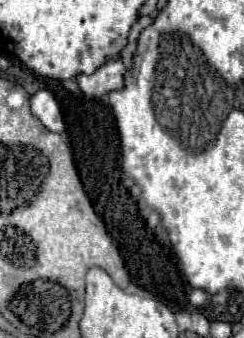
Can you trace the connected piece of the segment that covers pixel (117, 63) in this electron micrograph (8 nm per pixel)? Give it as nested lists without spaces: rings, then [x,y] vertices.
[[[110,60],[104,66],[100,66],[94,74],[90,74],[90,76],[80,74],[76,80],[78,80],[80,90],[86,96],[100,98],[102,94],[120,90],[124,86],[124,72],[126,72],[126,68],[124,68],[122,60]]]

